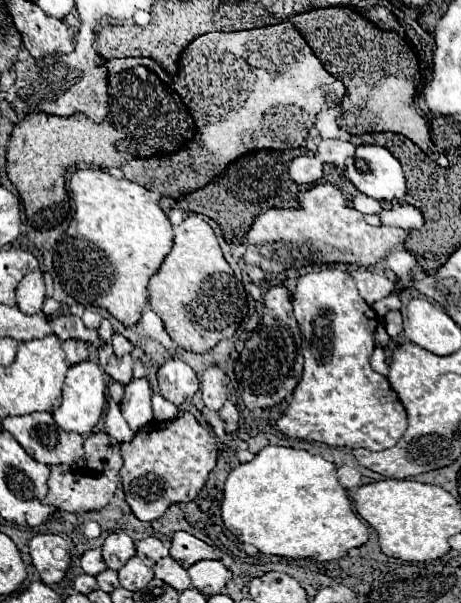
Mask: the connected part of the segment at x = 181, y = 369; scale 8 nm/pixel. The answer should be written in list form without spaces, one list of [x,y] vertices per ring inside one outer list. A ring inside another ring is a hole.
[[[168,360],[158,368],[158,386],[166,400],[182,406],[198,392],[198,378],[186,362]]]

